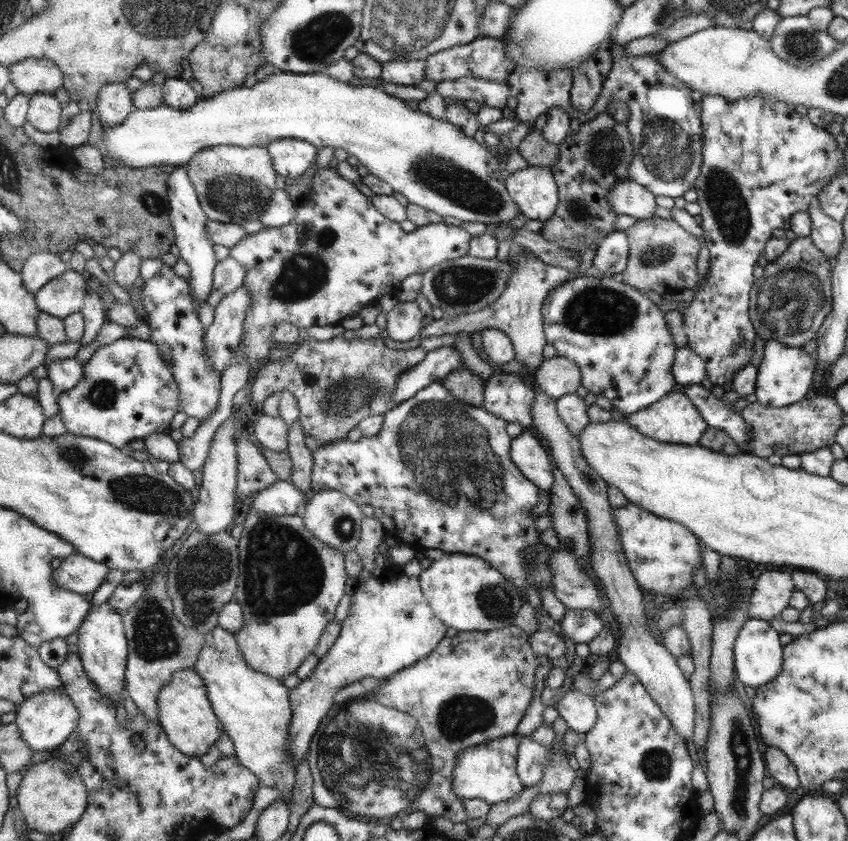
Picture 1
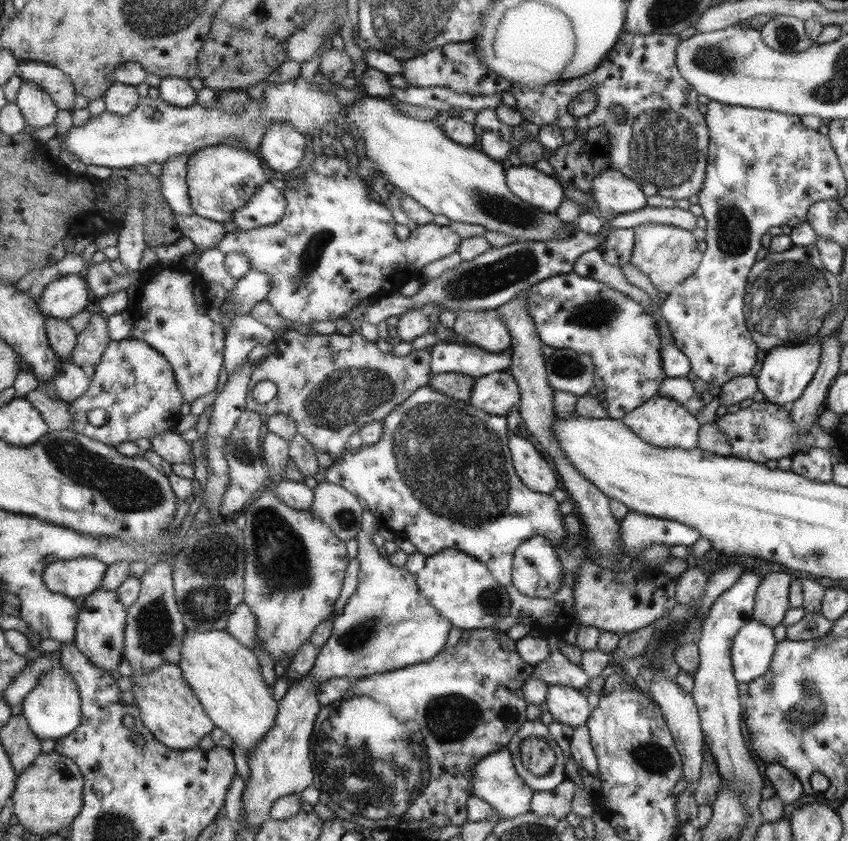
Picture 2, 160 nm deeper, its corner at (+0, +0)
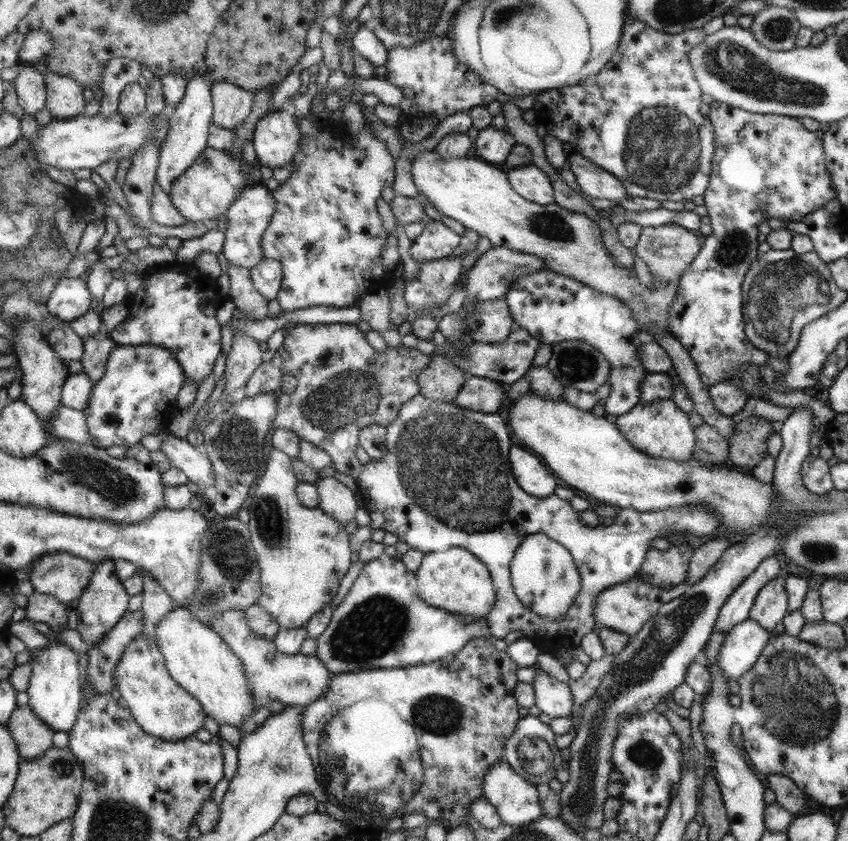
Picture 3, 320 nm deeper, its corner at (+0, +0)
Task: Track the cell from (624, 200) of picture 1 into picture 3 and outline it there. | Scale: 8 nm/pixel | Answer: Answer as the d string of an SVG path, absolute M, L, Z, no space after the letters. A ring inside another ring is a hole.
M570 152L566 162L569 163L569 170L571 170L577 186L587 197L614 201L629 198L621 186L621 182L580 154Z

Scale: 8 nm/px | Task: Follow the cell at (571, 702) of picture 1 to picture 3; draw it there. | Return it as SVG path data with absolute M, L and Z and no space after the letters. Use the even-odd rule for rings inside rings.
M537 668L531 683L534 705L549 718L572 714L572 700L568 686Z

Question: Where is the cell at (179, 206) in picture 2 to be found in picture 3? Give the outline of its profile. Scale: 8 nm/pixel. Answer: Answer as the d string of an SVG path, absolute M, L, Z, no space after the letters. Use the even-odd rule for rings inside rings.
M195 75L188 81L188 87L183 100L171 109L169 115L170 129L166 139L160 146L160 167L158 170L158 184L161 185L167 194L171 194L174 182L186 170L189 170L200 154L207 148L209 128L214 120L214 82L209 75Z

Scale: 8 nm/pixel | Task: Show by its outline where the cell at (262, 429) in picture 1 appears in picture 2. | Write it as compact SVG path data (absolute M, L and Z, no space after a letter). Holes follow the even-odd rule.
M268 432L264 438L264 461L267 466L268 482L265 491L250 506L246 507L246 527L244 528L247 547L246 556L246 597L247 603L258 616L258 638L263 643L258 647L265 649L276 662L281 657L295 656L297 650L310 641L313 631L324 618L329 618L333 606L337 604L343 582L347 576L349 566L349 552L347 542L336 536L336 533L311 510L302 511L284 503L282 498L269 489L286 480L285 467L292 460L290 457L290 443Z

